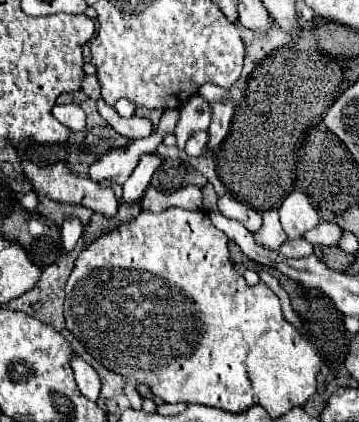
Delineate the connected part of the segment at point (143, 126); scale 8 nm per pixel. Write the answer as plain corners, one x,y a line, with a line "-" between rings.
100,98
98,100
98,109
101,116
106,120
106,122
120,135
128,137
130,141
136,141
136,139
144,139
152,133
152,123
148,119
142,119
142,117
126,117
120,116
116,110
104,103
104,100

